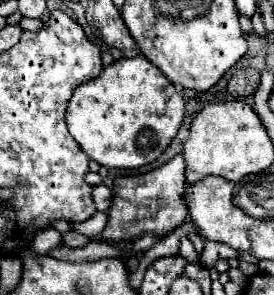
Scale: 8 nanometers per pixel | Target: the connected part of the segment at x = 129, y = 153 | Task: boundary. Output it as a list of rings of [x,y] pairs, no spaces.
[[[145,56],[121,58],[101,76],[81,84],[67,106],[67,128],[91,160],[105,168],[141,168],[161,156],[183,122],[185,106],[175,86]]]

